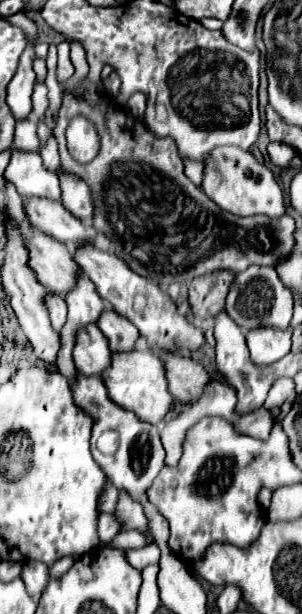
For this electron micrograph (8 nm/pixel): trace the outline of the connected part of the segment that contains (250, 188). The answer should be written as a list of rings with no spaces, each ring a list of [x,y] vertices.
[[[223,146],[215,148],[205,162],[205,178],[203,178],[203,192],[225,212],[233,216],[271,216],[279,218],[285,216],[285,200],[281,186],[277,184],[273,172],[259,164],[251,152],[245,152],[237,146]]]

